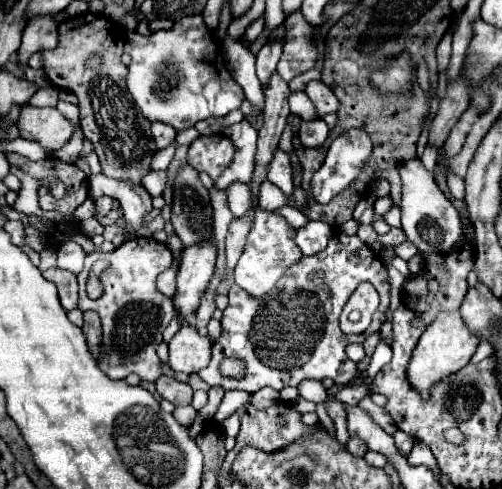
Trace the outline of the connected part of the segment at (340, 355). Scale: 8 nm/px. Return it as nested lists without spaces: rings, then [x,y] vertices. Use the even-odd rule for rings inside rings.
[[[338,231],[330,237],[328,241],[328,247],[312,257],[302,257],[296,265],[292,265],[290,269],[286,269],[284,277],[280,279],[278,283],[278,319],[276,319],[276,301],[262,301],[262,299],[256,299],[256,297],[250,297],[250,293],[246,293],[242,287],[238,285],[232,285],[230,287],[230,305],[224,309],[224,315],[220,319],[222,323],[222,335],[212,343],[212,359],[208,363],[208,367],[204,367],[198,375],[208,383],[208,385],[222,385],[224,391],[230,391],[230,389],[238,389],[238,391],[246,391],[246,393],[254,393],[266,385],[274,387],[276,391],[292,385],[296,387],[300,381],[304,379],[324,379],[324,377],[330,377],[338,387],[344,387],[348,385],[354,375],[356,375],[356,363],[350,361],[346,357],[346,345],[350,343],[364,343],[364,339],[378,331],[380,325],[382,325],[382,315],[384,311],[388,309],[388,303],[390,303],[390,283],[388,283],[388,273],[386,273],[386,267],[384,263],[380,261],[380,257],[376,253],[372,253],[372,249],[360,241],[358,235],[352,235],[348,237],[346,233]],[[312,273],[322,273],[324,275],[324,289],[326,293],[308,293],[308,275]],[[360,283],[372,283],[376,287],[376,291],[380,293],[380,305],[378,305],[378,311],[374,313],[374,319],[370,323],[370,327],[360,333],[360,335],[344,335],[338,327],[338,315],[342,311],[342,307],[346,305],[348,297],[354,293],[354,289],[360,285]],[[226,353],[236,353],[240,359],[244,359],[246,363],[246,377],[240,379],[240,381],[234,381],[234,379],[226,379],[218,373],[218,363],[222,361],[222,355]]]

